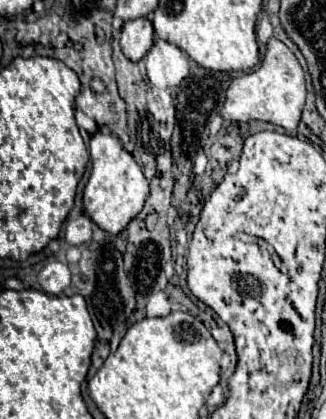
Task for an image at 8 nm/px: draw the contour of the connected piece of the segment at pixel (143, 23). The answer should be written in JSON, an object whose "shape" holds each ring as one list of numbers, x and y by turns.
{"shape":[[137,18,123,24,121,50,131,62,139,62,153,46,153,24,149,18]]}

